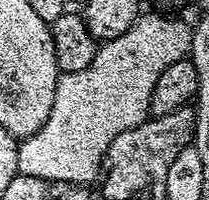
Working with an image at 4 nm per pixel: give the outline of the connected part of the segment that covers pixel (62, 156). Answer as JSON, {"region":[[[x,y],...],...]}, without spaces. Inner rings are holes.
{"region":[[[141,16],[135,21],[133,28],[129,28],[129,32],[102,43],[89,68],[81,68],[81,72],[72,74],[60,73],[49,120],[45,120],[45,124],[37,133],[30,134],[28,138],[19,142],[19,173],[37,176],[52,184],[87,184],[83,182],[91,182],[94,178],[96,181],[100,177],[103,155],[106,154],[109,144],[113,144],[115,137],[123,130],[133,128],[148,117],[157,76],[161,76],[161,72],[165,72],[169,64],[190,55],[191,31],[190,25],[174,22],[171,18]]]}

